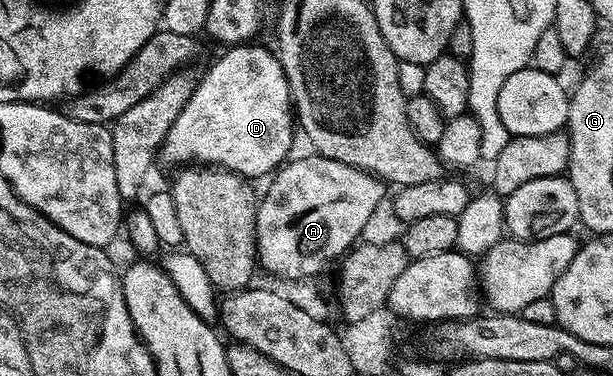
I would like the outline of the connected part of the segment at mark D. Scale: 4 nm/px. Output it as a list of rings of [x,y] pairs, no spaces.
[[[236,44],[225,49],[228,51],[216,66],[199,79],[198,89],[158,151],[161,159],[169,158],[172,168],[185,164],[221,166],[243,178],[257,180],[279,170],[293,153],[294,110],[284,69],[273,51],[271,54],[264,46],[252,45],[256,44]]]

